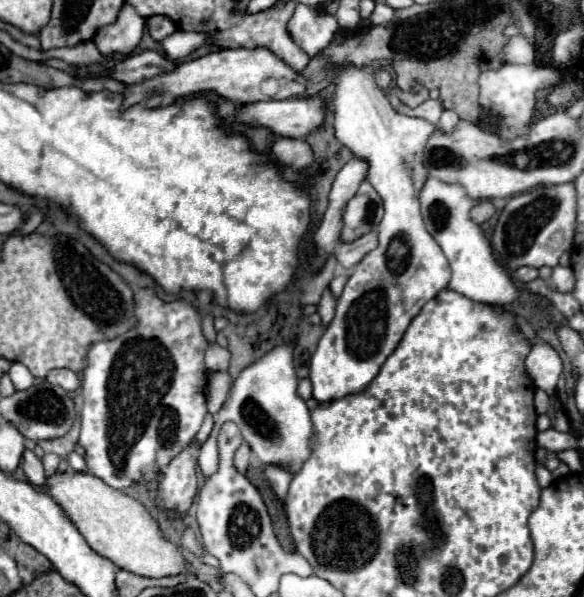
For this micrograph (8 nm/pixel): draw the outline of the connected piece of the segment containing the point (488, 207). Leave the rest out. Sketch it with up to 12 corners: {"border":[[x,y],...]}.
{"border":[[481,201],[473,207],[475,223],[487,221],[495,213],[491,201]]}

